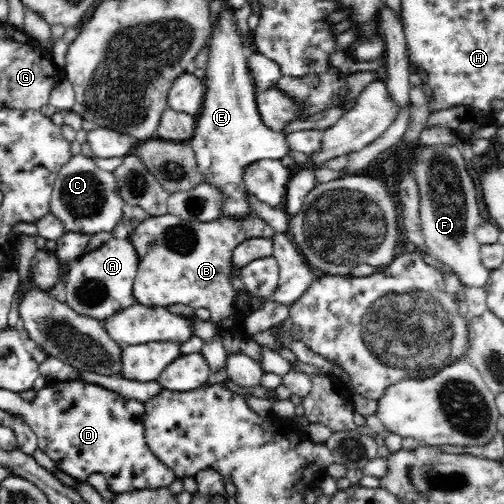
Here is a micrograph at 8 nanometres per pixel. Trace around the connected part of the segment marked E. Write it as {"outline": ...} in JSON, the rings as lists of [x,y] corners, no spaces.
{"outline":[[[229,6],[223,9],[209,40],[210,60],[204,77],[207,94],[197,115],[196,131],[188,143],[195,152],[197,168],[204,183],[220,191],[224,197],[217,218],[244,222],[244,218],[260,218],[249,200],[251,193],[244,179],[246,168],[260,160],[282,160],[292,152],[292,147],[284,133],[268,129],[258,113],[257,96],[248,71],[250,52],[245,50],[238,35],[239,29],[233,13],[234,10]]]}

